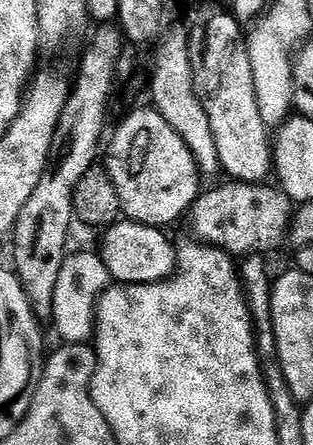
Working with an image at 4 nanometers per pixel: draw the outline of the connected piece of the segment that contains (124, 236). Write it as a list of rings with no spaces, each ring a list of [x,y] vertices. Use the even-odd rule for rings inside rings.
[[[121,219],[103,230],[104,242],[98,246],[100,258],[106,263],[113,282],[121,285],[157,285],[169,280],[178,269],[178,249],[163,228]]]

